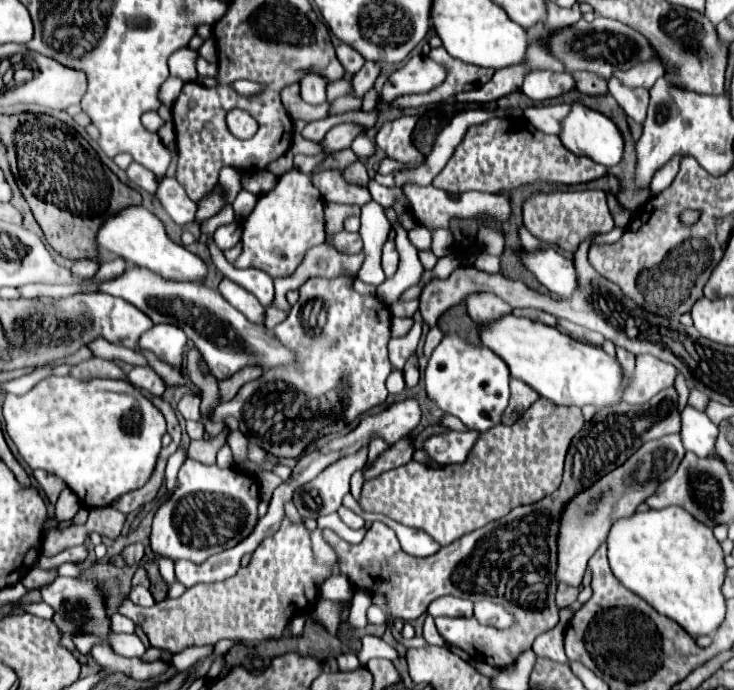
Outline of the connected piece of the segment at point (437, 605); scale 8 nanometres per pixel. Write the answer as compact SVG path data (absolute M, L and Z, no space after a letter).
M452 595L438 597L430 605L430 613L434 617L440 617L440 615L448 615L448 617L472 617L472 601L456 599Z

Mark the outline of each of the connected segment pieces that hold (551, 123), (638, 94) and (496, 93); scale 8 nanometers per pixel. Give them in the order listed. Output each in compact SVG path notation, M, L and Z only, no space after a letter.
M558 103L548 107L530 107L524 111L524 117L542 133L560 133L560 119L564 119L570 111L570 105Z
M616 77L608 81L610 95L618 101L618 105L626 111L628 117L642 123L646 119L646 107L648 107L648 91L646 89L628 89L626 85L620 85Z
M510 65L508 69L498 69L486 87L470 93L460 93L456 97L458 101L470 103L470 101L490 101L492 95L492 101L496 101L512 91L518 91L522 87L522 81L524 81L524 65Z

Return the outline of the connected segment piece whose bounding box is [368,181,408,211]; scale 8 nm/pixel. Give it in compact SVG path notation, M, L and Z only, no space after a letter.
M370 181L368 191L370 191L372 199L376 203L380 203L382 207L394 207L396 203L400 203L408 211L408 199L404 197L404 191L400 187L382 187L376 181Z

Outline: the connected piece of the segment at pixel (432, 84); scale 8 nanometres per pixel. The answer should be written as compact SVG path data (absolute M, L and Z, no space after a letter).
M412 57L404 67L396 69L388 77L378 103L388 103L406 93L428 93L444 83L446 73L446 67L430 57Z

